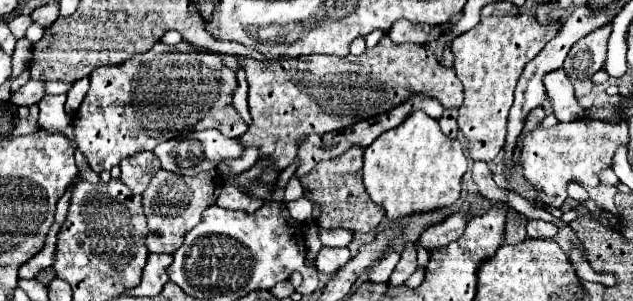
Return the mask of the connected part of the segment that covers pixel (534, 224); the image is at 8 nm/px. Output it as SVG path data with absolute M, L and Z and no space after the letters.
M530 220L526 226L526 232L530 238L552 238L558 232L558 228L556 224L550 224L544 220Z

